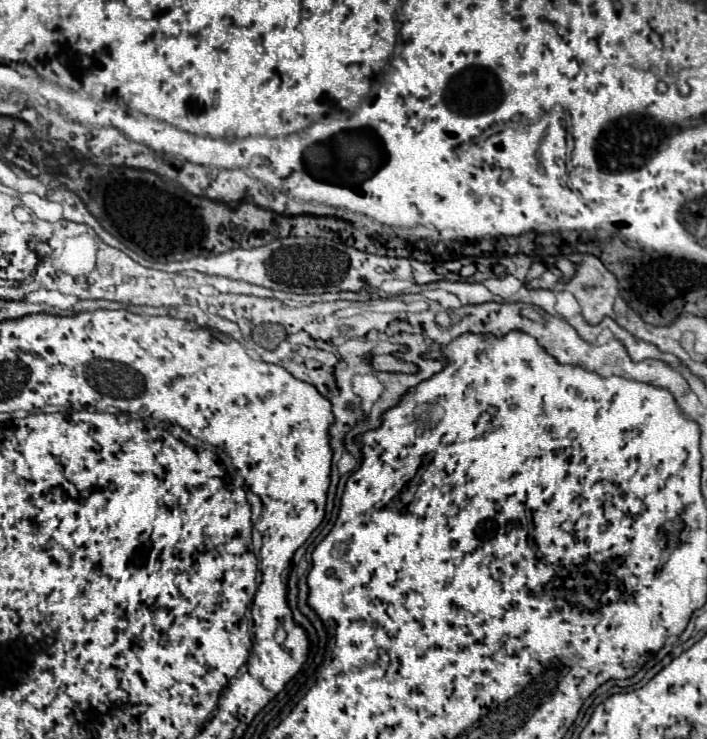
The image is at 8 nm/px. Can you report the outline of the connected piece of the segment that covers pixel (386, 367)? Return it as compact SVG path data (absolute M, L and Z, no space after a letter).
M374 355L372 365L374 365L374 369L388 371L388 373L418 373L416 365L402 361L402 359L396 359L392 355Z

